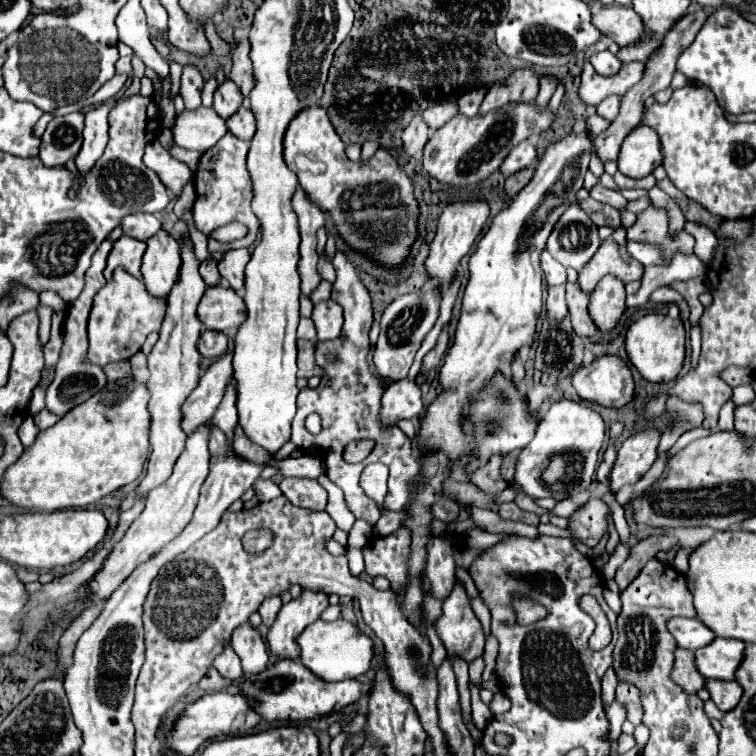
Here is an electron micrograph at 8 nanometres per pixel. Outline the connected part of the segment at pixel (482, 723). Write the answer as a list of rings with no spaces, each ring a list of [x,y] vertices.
[[[470,685],[470,693],[472,693],[472,719],[474,719],[474,725],[476,725],[480,731],[484,731],[486,725],[488,725],[488,721],[492,719],[492,713],[490,713],[490,709],[480,701],[478,691],[480,691],[480,687]]]

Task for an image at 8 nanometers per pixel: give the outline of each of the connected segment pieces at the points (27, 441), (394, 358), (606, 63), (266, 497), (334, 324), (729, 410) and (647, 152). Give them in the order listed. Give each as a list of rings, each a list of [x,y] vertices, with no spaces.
[[[26,417],[26,419],[24,419],[24,423],[22,423],[22,425],[20,425],[20,429],[18,429],[18,437],[20,437],[22,445],[24,445],[24,447],[32,445],[32,443],[34,443],[34,439],[36,439],[36,435],[38,435],[38,427],[34,425],[32,417]]]
[[[434,287],[434,289],[420,289],[420,291],[406,293],[402,297],[394,299],[384,309],[382,319],[380,319],[380,337],[374,347],[374,365],[376,365],[376,373],[382,379],[396,381],[396,379],[404,379],[408,375],[408,369],[412,365],[412,359],[414,359],[422,339],[434,327],[434,323],[440,315],[438,313],[440,301],[442,301],[442,291]]]
[[[600,51],[600,53],[594,53],[592,57],[590,57],[590,61],[592,61],[592,65],[594,65],[594,69],[598,71],[598,73],[602,73],[602,75],[610,75],[610,73],[616,73],[618,69],[620,69],[620,59],[616,57],[616,55],[612,55],[610,51]]]
[[[258,479],[258,481],[254,483],[254,491],[256,491],[256,497],[258,497],[260,501],[270,501],[270,499],[276,499],[276,497],[282,495],[280,487],[278,487],[276,483],[272,483],[270,479],[268,479],[268,481]]]
[[[332,299],[320,301],[312,309],[312,321],[318,331],[318,339],[336,339],[342,329],[342,307],[336,305]]]
[[[728,399],[726,403],[721,407],[718,418],[718,426],[723,431],[730,431],[734,429],[734,410],[735,404],[731,399]]]
[[[646,125],[634,127],[622,141],[618,155],[618,171],[632,179],[640,179],[650,175],[658,165],[660,143],[656,139],[656,133]]]

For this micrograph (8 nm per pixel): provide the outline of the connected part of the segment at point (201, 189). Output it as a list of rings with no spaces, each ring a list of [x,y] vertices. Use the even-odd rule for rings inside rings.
[[[228,133],[228,135],[224,135],[224,139],[220,139],[216,143],[216,147],[212,147],[210,151],[206,151],[200,157],[200,161],[198,161],[198,171],[196,171],[196,179],[194,179],[196,201],[194,201],[194,207],[192,207],[196,229],[202,231],[204,235],[208,235],[216,227],[226,225],[230,221],[240,221],[240,223],[248,225],[248,229],[250,229],[250,233],[246,235],[246,239],[232,241],[232,243],[218,243],[214,239],[208,239],[208,251],[210,253],[228,251],[228,249],[240,249],[240,247],[250,247],[256,241],[260,223],[258,223],[256,215],[252,215],[252,209],[250,209],[252,181],[248,179],[248,169],[246,169],[248,147],[250,147],[250,141],[238,139],[232,133]]]

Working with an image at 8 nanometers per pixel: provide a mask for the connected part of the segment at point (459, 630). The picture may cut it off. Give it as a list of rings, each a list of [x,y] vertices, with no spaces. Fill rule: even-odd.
[[[456,583],[448,599],[442,603],[442,613],[434,621],[436,633],[446,647],[448,661],[452,657],[460,657],[466,663],[472,663],[476,657],[484,653],[484,635],[482,625],[474,611],[470,609],[466,589]]]

